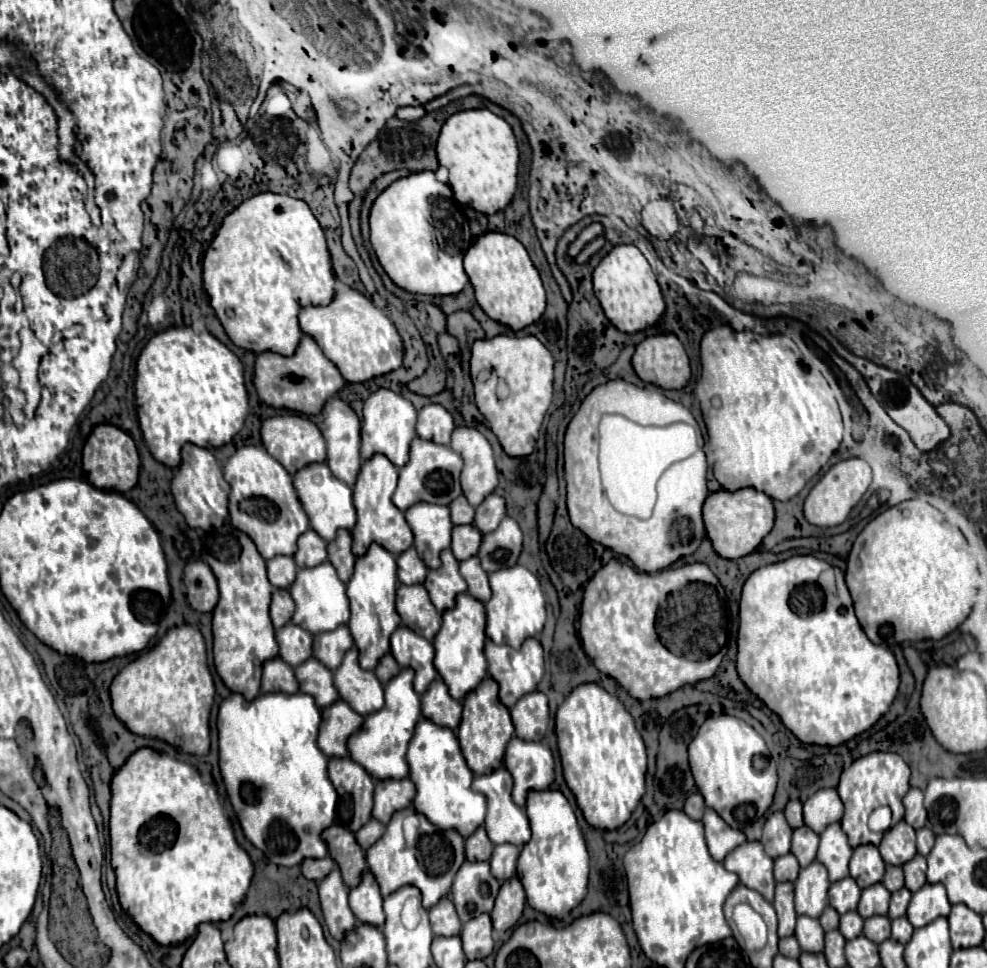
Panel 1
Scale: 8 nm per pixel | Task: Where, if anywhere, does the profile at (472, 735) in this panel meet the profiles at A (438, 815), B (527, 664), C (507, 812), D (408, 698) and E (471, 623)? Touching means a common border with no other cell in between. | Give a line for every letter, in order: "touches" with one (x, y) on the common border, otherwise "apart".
A: touches (462, 753)
B: touches (498, 691)
C: touches (489, 772)
D: apart
E: touches (474, 688)

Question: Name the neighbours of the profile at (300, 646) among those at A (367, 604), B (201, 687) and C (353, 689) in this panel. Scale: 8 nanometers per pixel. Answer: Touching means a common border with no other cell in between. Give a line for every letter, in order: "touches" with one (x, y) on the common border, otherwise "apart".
A: apart
B: apart
C: apart

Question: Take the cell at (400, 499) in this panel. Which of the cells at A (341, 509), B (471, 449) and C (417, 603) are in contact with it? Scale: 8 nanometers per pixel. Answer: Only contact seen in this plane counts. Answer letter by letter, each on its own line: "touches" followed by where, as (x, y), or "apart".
A: apart
B: touches (461, 468)
C: apart

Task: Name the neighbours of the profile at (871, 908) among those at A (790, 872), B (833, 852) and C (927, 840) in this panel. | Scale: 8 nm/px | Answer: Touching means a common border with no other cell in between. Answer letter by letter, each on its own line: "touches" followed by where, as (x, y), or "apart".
A: apart
B: apart
C: apart

